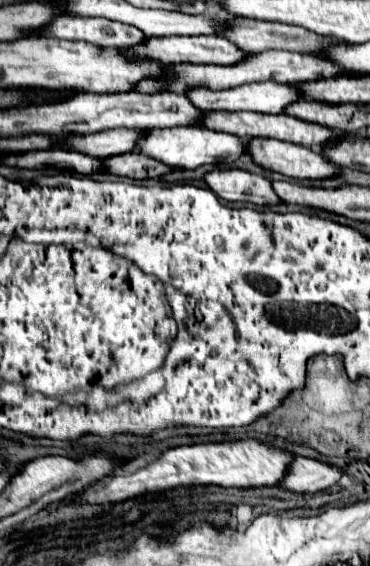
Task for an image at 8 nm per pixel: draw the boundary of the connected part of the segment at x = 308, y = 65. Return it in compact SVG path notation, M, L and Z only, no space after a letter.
M261 51L261 53L247 53L239 63L233 65L197 65L197 63L173 63L163 67L163 75L159 77L145 77L139 83L135 83L137 93L155 95L163 91L173 93L185 93L189 87L207 87L207 89L231 89L245 83L257 83L257 81L277 81L277 83L297 83L307 79L319 79L319 77L331 77L341 73L339 65L331 63L329 59L315 57L315 55L301 55L293 51Z

